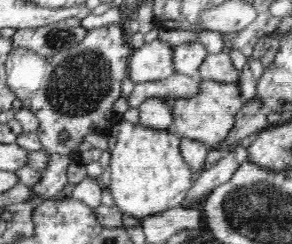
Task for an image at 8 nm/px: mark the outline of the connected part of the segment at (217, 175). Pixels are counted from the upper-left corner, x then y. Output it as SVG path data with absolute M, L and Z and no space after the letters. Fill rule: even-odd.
M236 146L210 168L196 174L192 187L179 203L179 206L186 209L200 206L208 193L214 191L214 188L222 185L222 183L226 183L234 175L236 169L246 161L249 161L247 149L243 146Z

